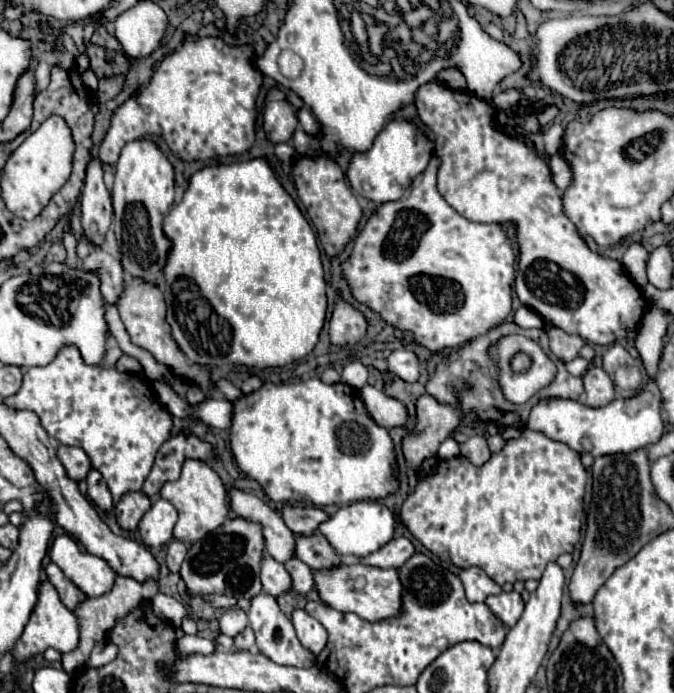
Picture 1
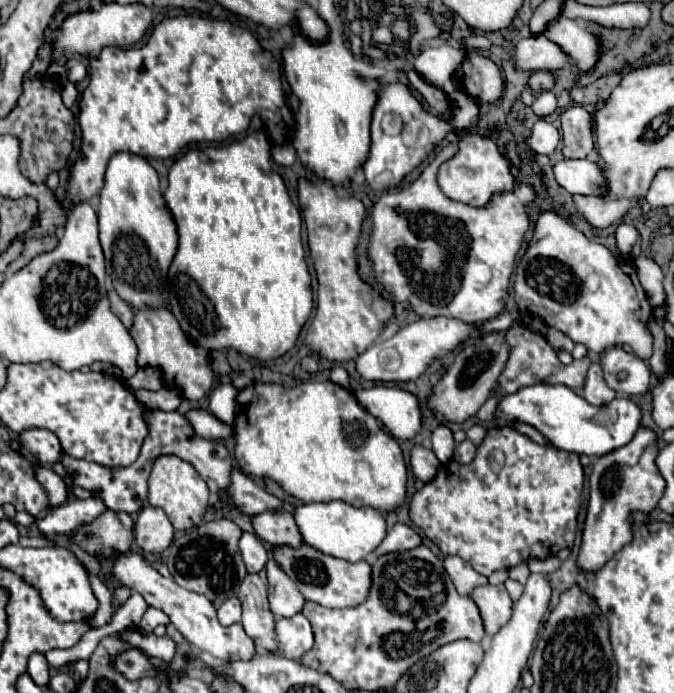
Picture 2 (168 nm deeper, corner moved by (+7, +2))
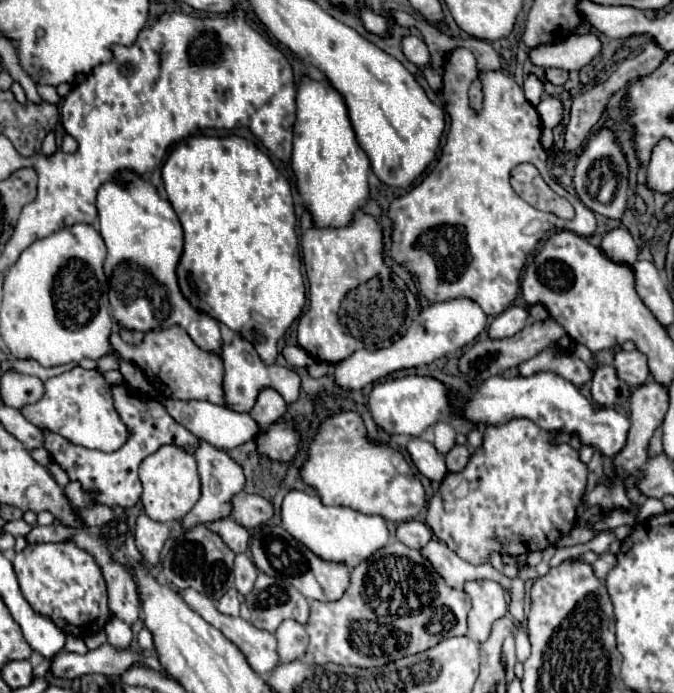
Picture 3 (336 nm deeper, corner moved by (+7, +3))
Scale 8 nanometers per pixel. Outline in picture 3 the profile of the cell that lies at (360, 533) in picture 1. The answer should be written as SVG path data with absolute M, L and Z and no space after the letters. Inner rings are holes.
M289 491L281 503L281 523L289 535L311 549L317 557L333 563L343 563L347 567L357 567L361 561L371 557L377 549L385 547L389 541L389 529L385 519L379 515L365 515L351 507L323 505L317 495L305 491Z

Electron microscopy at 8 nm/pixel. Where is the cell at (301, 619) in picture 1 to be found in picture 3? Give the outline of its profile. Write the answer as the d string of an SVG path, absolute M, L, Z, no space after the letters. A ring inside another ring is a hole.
M291 619L283 621L275 631L275 637L277 637L277 653L281 663L291 663L305 655L307 631L301 623L295 623Z

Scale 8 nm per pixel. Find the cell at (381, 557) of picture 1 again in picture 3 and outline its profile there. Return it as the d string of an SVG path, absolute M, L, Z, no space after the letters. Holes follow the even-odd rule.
M405 521L405 523L399 523L397 525L397 539L401 543L405 543L407 547L415 547L415 549L421 549L429 543L429 539L433 537L433 531L421 523L421 521Z

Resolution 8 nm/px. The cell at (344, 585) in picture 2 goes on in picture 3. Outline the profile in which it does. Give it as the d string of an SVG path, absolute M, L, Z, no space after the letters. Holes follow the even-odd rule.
M265 523L265 525L255 527L251 541L249 541L249 551L251 551L255 567L259 571L263 571L269 577L283 579L285 583L291 583L307 599L335 601L347 589L349 575L351 575L351 569L347 565L329 563L329 561L319 559L305 545L297 543L297 539L293 539L279 523Z

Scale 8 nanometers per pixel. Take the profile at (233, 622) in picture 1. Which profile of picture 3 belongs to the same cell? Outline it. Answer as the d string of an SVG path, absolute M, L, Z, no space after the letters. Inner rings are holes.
M229 589L219 601L217 601L217 609L225 615L231 617L239 617L239 605L241 605L241 595L237 589Z

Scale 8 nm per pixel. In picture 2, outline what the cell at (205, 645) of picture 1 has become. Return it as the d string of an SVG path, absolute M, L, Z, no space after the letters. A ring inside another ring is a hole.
M125 630L123 632L123 640L127 640L129 644L135 644L139 648L143 648L145 652L149 652L151 656L157 656L165 662L171 662L175 652L177 652L177 642L171 636L155 636L155 634L147 634L147 632L139 632L139 630Z

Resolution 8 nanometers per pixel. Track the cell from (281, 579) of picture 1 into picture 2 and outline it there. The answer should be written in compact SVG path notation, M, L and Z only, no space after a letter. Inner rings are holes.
M243 532L241 540L239 540L239 548L241 548L243 562L245 562L249 574L259 574L261 570L265 570L265 564L269 560L269 556L267 556L267 550L265 550L263 542L255 534Z

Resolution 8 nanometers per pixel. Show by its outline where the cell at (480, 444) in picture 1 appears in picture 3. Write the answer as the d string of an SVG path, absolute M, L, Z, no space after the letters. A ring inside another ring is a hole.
M455 445L445 455L445 463L447 463L447 471L449 473L461 473L465 469L467 461L469 461L469 449L465 445Z

